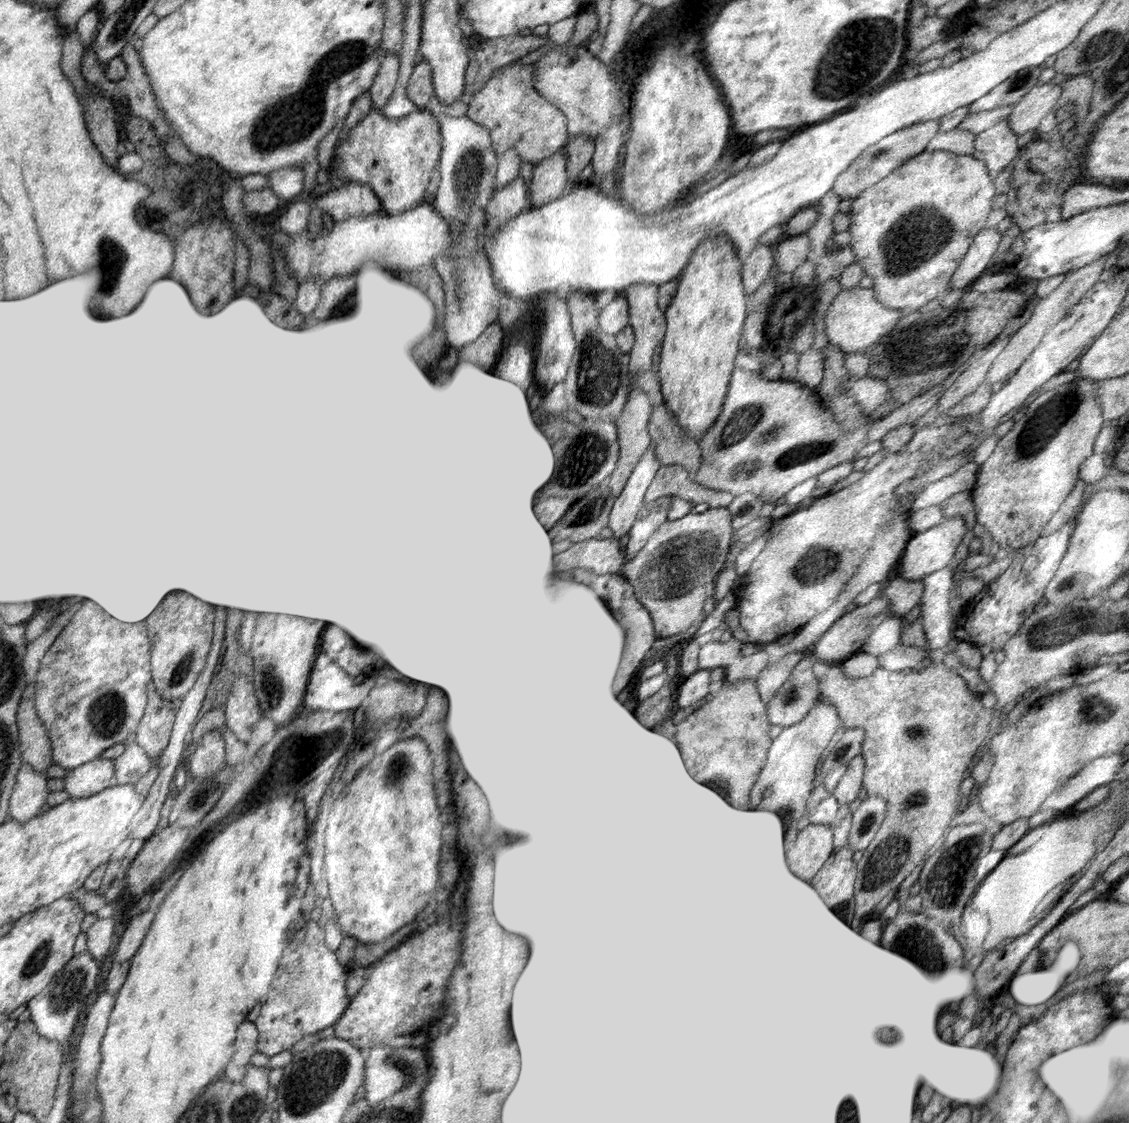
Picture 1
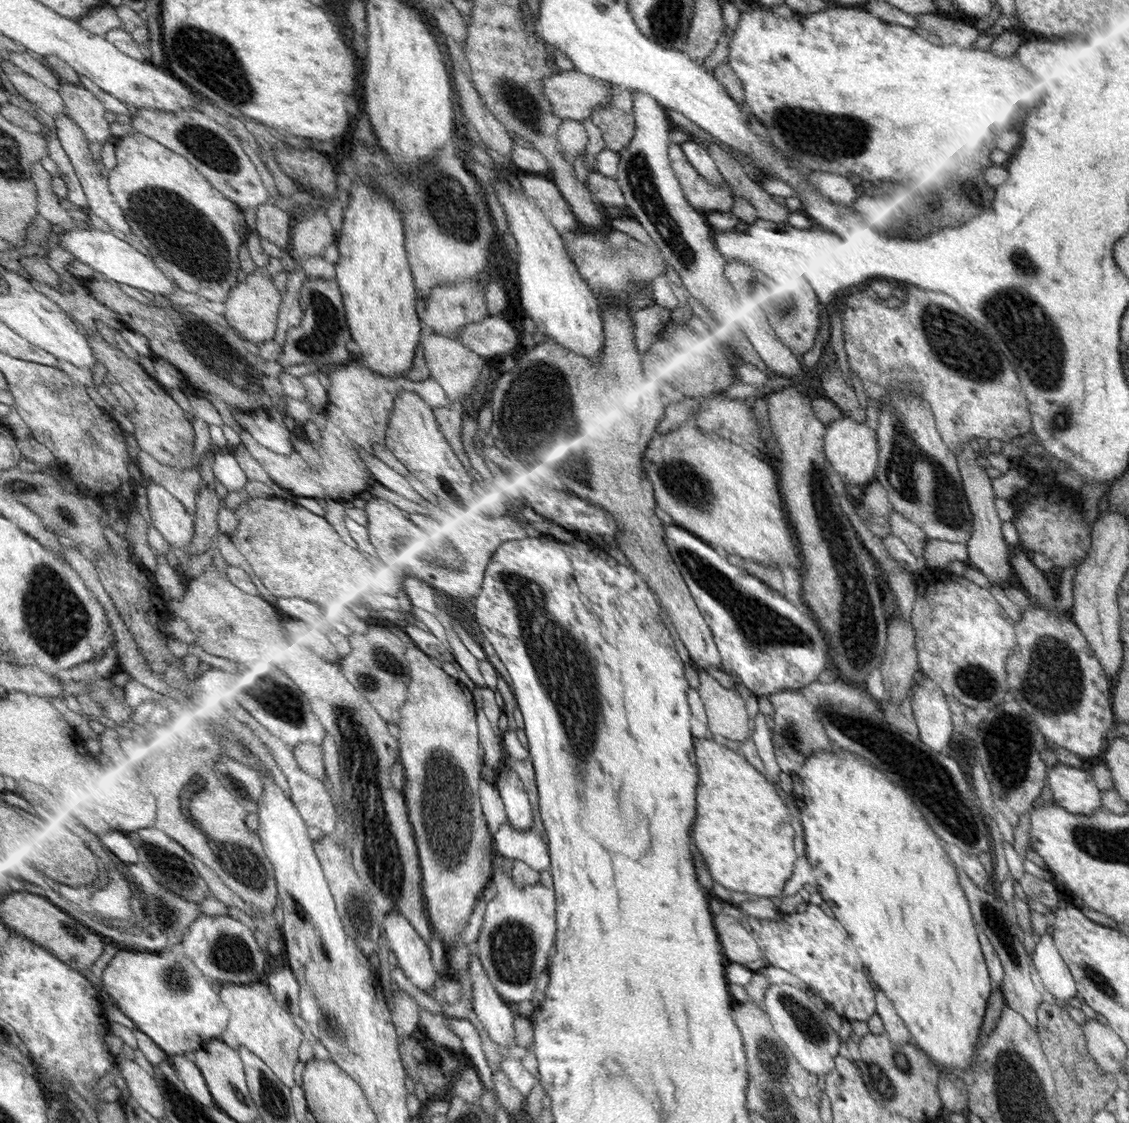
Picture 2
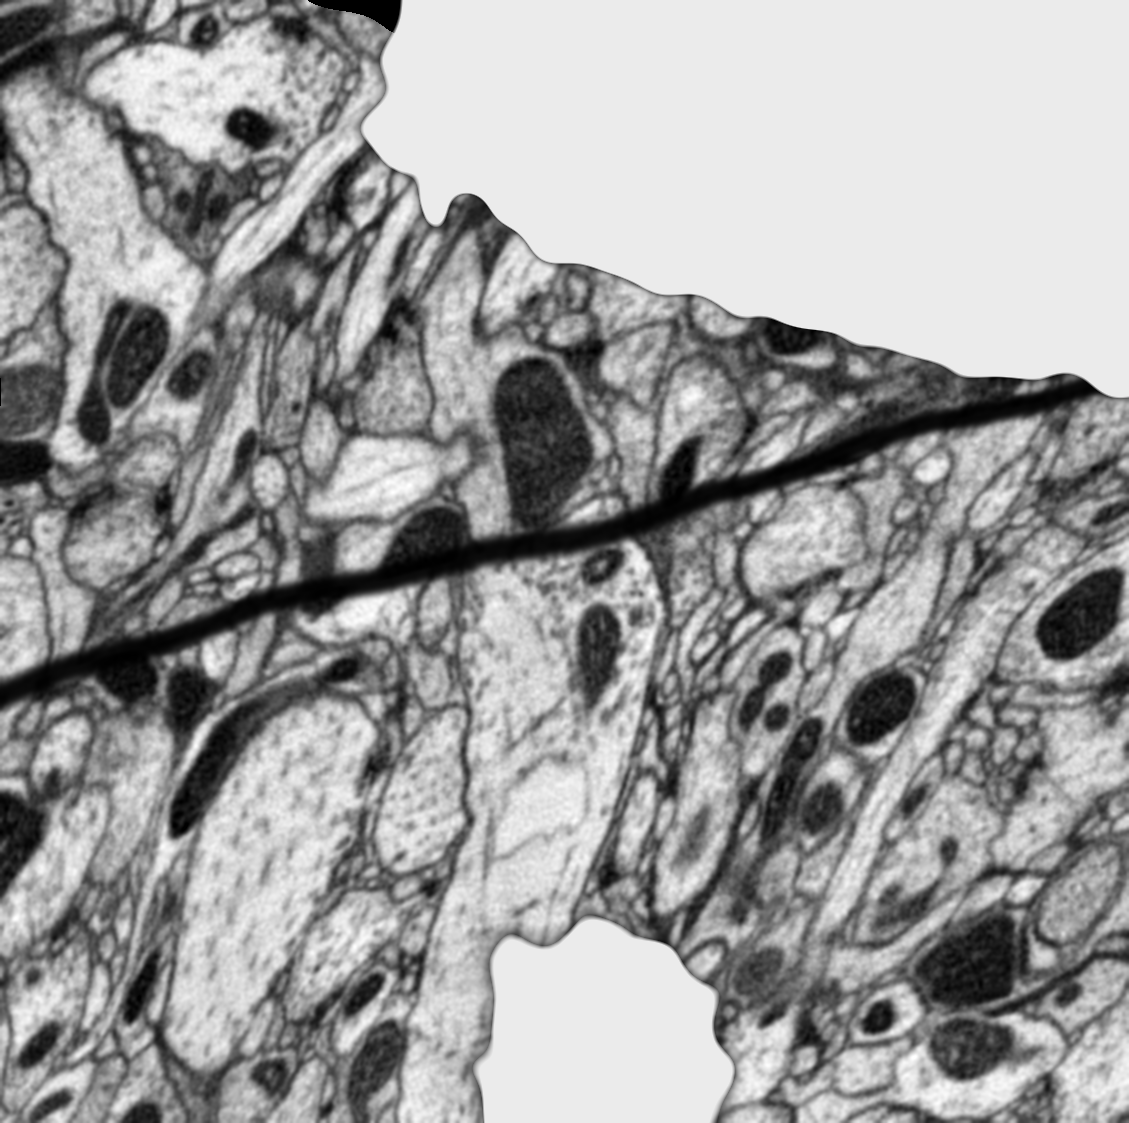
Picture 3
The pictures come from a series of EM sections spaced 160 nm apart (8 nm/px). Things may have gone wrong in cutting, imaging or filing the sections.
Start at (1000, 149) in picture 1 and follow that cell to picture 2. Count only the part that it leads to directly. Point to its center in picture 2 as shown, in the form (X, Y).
(85, 108)

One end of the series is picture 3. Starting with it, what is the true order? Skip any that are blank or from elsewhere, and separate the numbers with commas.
3, 2, 1

